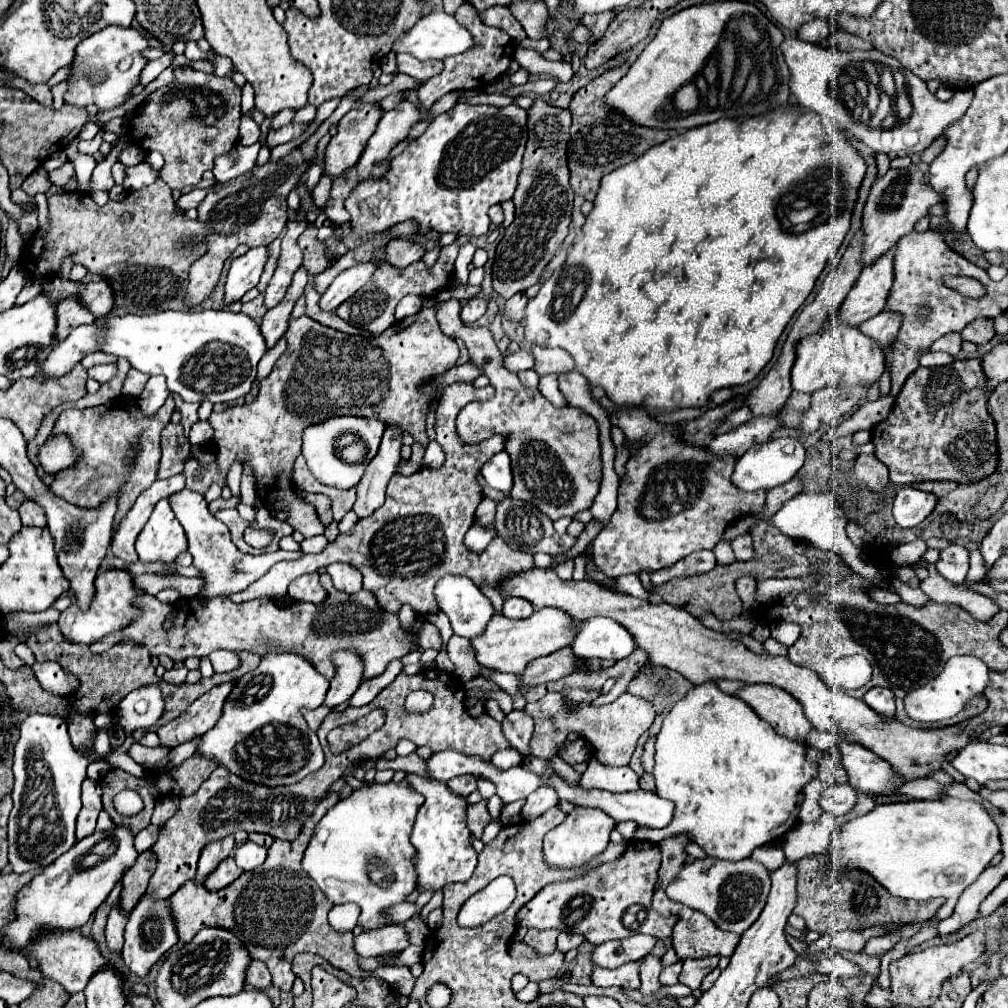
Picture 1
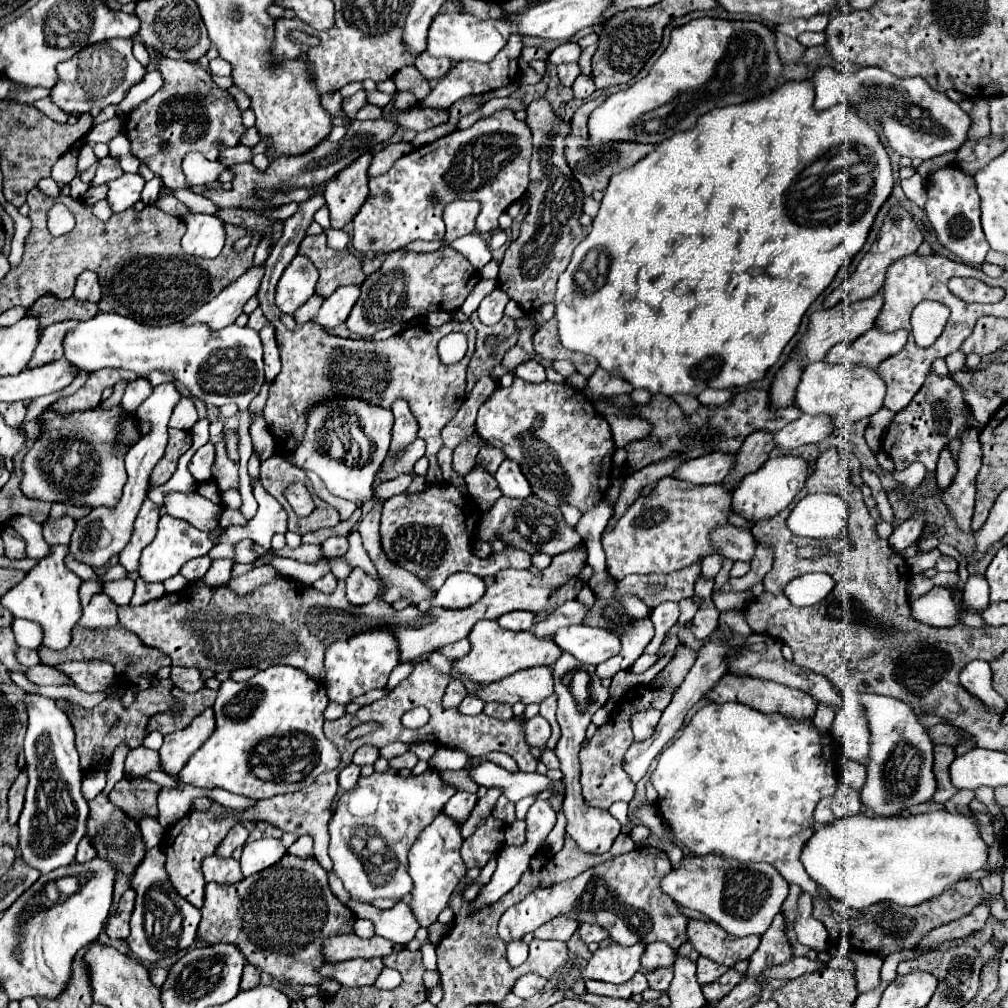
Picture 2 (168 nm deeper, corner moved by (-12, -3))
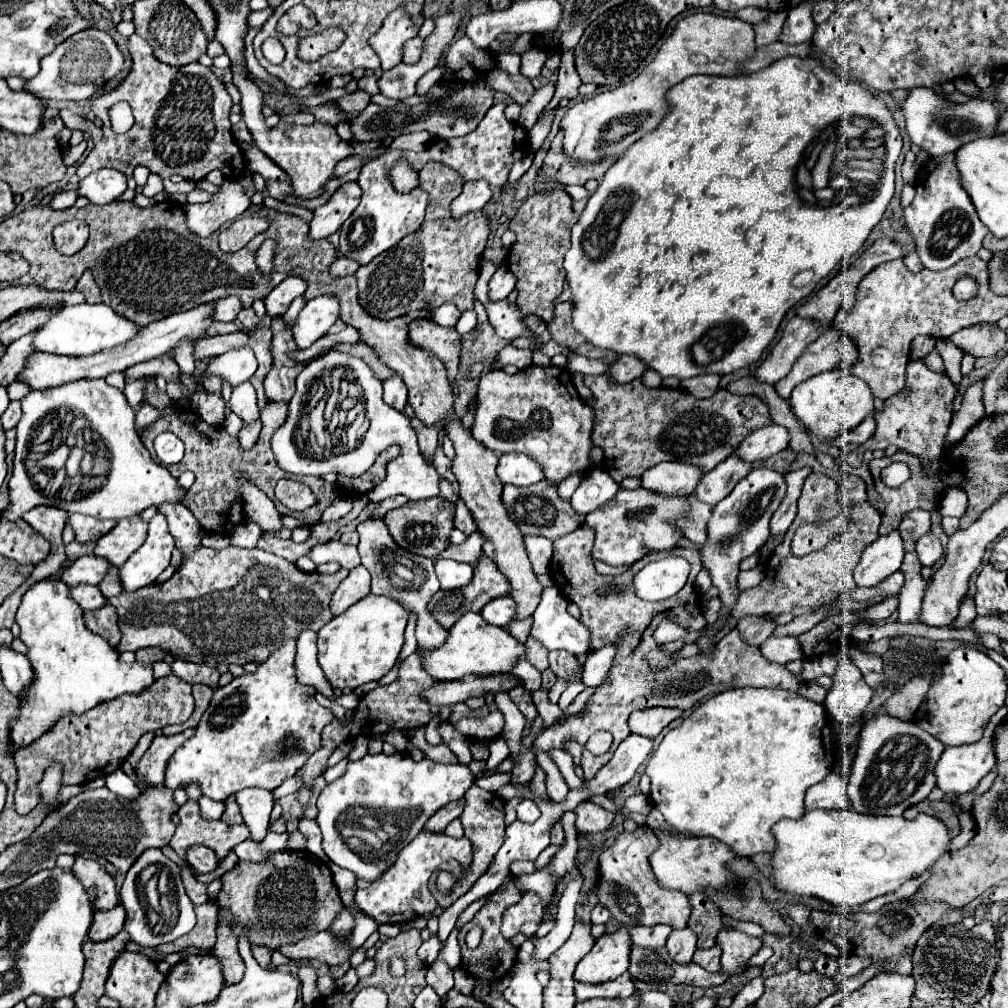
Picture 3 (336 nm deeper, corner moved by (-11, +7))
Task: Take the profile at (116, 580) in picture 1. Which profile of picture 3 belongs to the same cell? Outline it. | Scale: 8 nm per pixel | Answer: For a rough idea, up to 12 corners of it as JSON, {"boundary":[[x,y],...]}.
{"boundary":[[97,586],[71,588],[73,600],[83,610],[107,604]]}

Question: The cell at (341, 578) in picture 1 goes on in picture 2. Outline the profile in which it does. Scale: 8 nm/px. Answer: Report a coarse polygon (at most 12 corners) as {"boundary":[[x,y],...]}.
{"boundary":[[360,568],[346,578],[354,606],[372,602],[378,582]]}

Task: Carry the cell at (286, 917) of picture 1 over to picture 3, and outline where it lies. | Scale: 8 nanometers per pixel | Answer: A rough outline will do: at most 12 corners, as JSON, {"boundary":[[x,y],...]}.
{"boundary":[[307,850],[221,876],[233,934],[281,948],[343,910]]}

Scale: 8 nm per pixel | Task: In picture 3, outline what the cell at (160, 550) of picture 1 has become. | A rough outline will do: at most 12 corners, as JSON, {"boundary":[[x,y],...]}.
{"boundary":[[159,512],[145,544],[119,568],[127,592],[149,586],[169,566],[175,538]]}

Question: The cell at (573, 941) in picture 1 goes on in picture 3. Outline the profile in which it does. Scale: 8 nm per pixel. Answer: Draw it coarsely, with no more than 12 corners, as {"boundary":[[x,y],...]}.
{"boundary":[[597,904],[591,912],[591,924],[607,924],[611,914]]}

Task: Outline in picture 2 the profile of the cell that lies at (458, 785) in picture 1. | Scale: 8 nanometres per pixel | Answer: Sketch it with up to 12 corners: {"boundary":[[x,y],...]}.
{"boundary":[[456,792],[444,814],[464,824],[476,806],[476,794]]}

